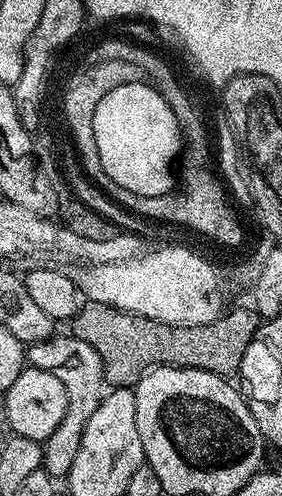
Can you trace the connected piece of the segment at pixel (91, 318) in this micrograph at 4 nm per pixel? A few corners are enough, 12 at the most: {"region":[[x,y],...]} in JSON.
{"region":[[88,302],[70,330],[112,388],[155,366],[232,376],[255,309],[167,326]]}

